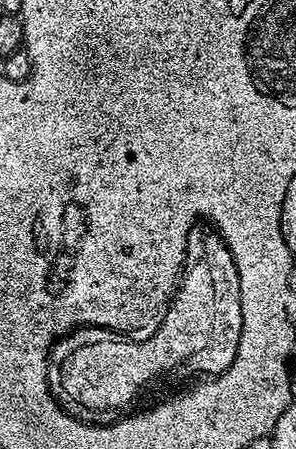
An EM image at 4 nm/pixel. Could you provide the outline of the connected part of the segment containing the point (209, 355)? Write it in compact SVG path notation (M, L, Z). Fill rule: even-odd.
M208 215L196 217L186 255L188 255L188 261L186 263L180 261L180 279L174 279L174 285L178 285L176 287L178 293L168 296L167 304L164 305L162 320L159 320L158 326L153 326L147 334L129 335L125 331L107 326L80 325L68 333L64 333L56 341L52 341L50 347L46 347L43 374L46 391L51 396L51 400L55 402L56 408L65 411L68 418L82 423L83 427L117 427L118 424L125 422L125 419L134 416L136 412L146 412L154 404L158 404L161 399L166 398L167 395L175 396L196 383L213 384L221 382L221 376L228 373L228 369L233 368L234 363L237 362L236 356L240 353L243 335L245 334L245 291L243 290L242 268L238 264L238 256L234 255L230 240L227 239L225 231L218 226L217 220Z

